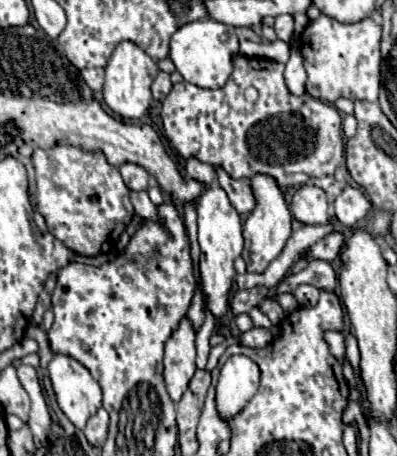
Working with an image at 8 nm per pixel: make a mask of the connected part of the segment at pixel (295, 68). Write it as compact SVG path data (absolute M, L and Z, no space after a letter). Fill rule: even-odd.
M294 46L290 52L290 60L286 62L286 70L284 70L284 80L286 86L292 94L302 96L306 92L306 70L304 70L304 58L300 54L300 50Z

